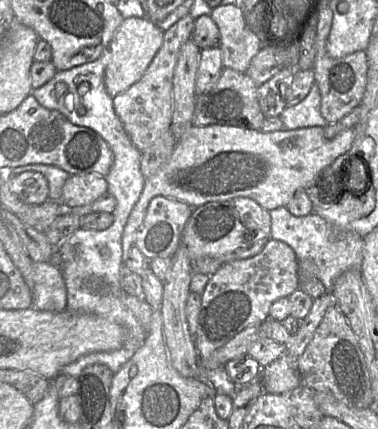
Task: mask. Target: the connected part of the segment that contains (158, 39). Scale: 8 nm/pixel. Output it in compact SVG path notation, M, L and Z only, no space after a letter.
M129 17L116 29L108 46L108 64L104 83L111 97L126 91L137 82L163 43L164 31L149 18Z

